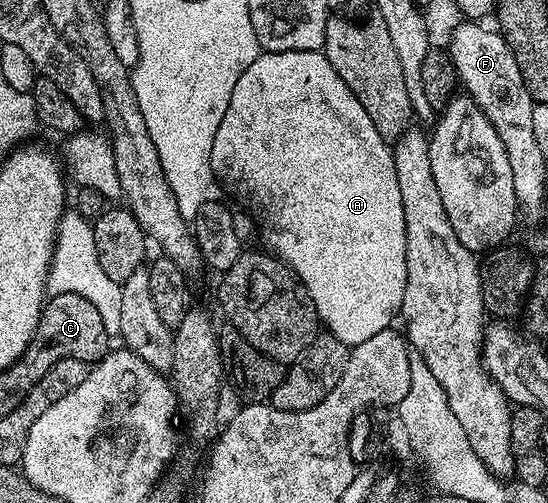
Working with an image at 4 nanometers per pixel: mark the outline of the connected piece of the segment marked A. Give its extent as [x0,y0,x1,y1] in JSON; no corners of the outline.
[210,50,406,348]

